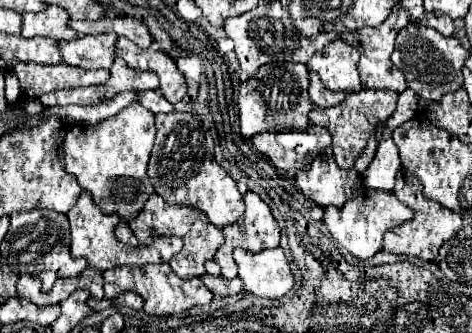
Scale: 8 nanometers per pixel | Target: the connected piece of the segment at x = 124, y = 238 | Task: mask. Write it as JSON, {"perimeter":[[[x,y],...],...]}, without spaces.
{"perimeter":[[[120,223],[114,233],[116,233],[116,237],[118,237],[122,243],[126,243],[126,245],[142,245],[142,243],[134,237],[132,229],[128,227],[128,223]]]}

